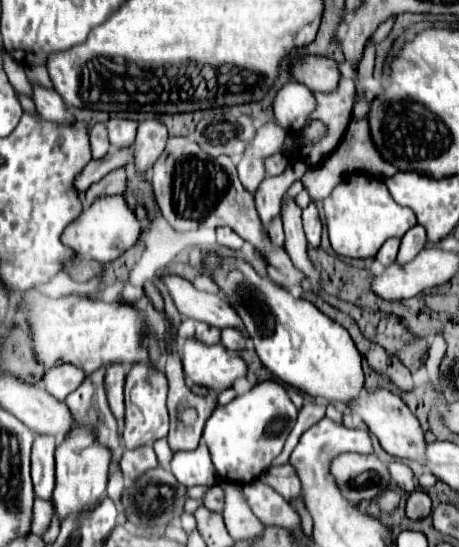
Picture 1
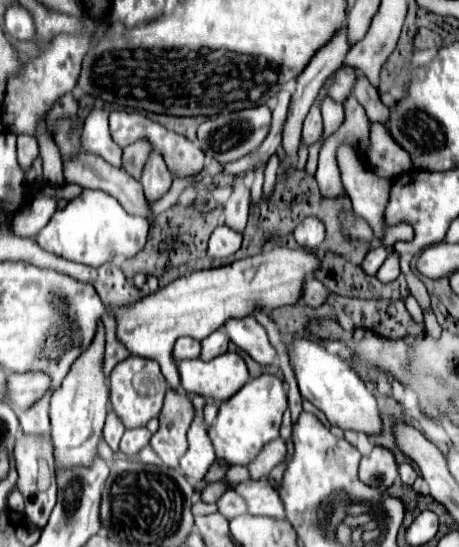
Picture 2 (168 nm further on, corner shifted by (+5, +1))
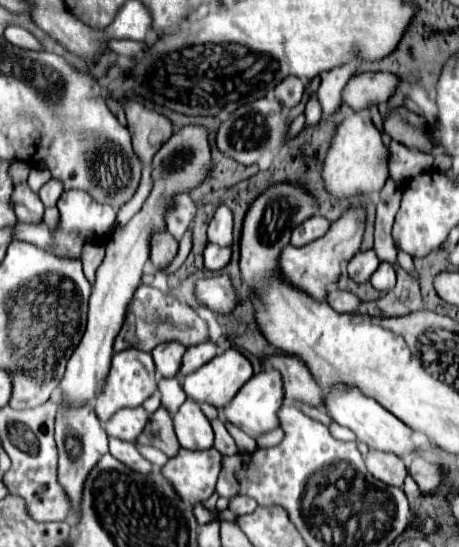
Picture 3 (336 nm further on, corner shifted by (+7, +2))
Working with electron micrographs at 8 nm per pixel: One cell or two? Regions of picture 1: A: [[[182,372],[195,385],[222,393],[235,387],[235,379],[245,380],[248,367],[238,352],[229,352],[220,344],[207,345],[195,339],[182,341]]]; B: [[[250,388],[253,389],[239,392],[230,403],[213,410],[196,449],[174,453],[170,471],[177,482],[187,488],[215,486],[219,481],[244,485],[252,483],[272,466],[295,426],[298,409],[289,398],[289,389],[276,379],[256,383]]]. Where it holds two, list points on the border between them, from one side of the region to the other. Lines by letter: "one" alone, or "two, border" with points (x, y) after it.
A: one
B: two, border (202, 440), (210, 454), (211, 462), (219, 480)

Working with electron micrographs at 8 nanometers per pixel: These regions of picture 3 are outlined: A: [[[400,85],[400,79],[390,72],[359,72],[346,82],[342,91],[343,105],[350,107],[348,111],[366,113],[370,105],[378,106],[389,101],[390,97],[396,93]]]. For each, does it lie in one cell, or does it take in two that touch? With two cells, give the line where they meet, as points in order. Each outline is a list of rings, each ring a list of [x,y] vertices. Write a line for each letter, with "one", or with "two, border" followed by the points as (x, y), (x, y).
A: one

